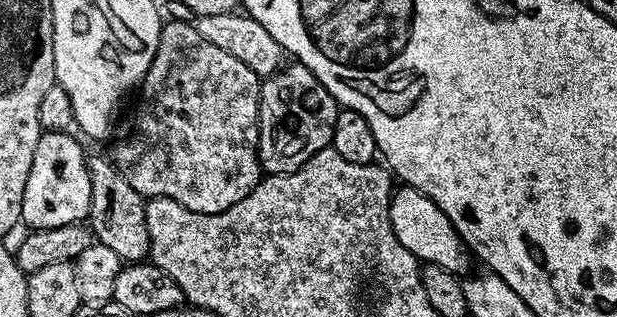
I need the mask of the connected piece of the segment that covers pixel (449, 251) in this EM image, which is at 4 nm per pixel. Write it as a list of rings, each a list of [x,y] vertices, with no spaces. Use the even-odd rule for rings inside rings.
[[[400,185],[393,190],[392,204],[388,207],[390,213],[390,225],[394,229],[394,237],[402,241],[405,249],[410,249],[410,253],[421,264],[433,263],[457,277],[463,276],[469,270],[468,259],[470,252],[465,247],[462,237],[456,231],[456,226],[430,201],[430,197],[423,195],[418,189],[407,185]]]

